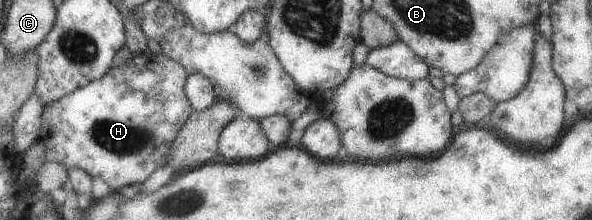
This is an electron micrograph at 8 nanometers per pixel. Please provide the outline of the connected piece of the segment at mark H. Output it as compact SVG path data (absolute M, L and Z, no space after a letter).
M148 52L147 54L134 56L121 66L114 66L103 78L74 90L72 93L60 98L59 101L52 102L51 105L46 106L42 116L42 132L39 138L39 142L43 143L46 147L46 159L64 164L68 170L75 167L86 170L91 176L100 178L103 182L107 183L113 192L121 192L131 185L139 185L145 182L157 168L168 164L168 158L171 157L172 144L176 141L180 130L184 128L189 117L195 111L186 93L186 84L189 77L188 70L180 62L174 61L163 53L156 56Z

